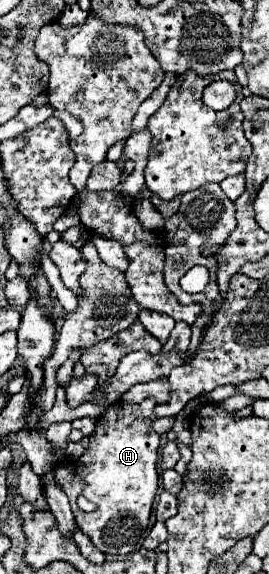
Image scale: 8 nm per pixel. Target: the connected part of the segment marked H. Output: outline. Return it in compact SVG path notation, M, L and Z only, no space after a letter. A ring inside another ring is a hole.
M148 397L142 403L114 403L110 405L96 421L96 431L90 439L98 439L98 441L90 441L90 449L80 457L80 459L64 459L58 467L54 467L54 475L60 483L60 487L64 489L64 493L70 499L72 505L72 513L76 517L76 525L92 539L92 543L108 557L124 557L128 553L132 553L140 539L144 537L146 529L148 529L148 521L150 521L150 513L152 513L152 503L158 491L158 473L156 473L156 463L158 463L158 447L160 447L160 435L152 429L152 421L156 419L154 407L156 407L156 399ZM84 495L88 501L92 501L96 505L96 509L92 513L84 513L78 507L78 497Z

